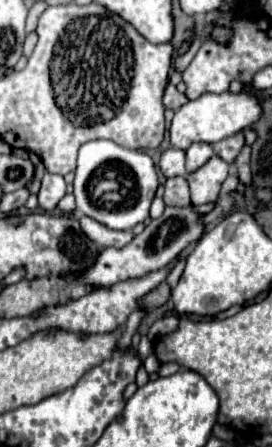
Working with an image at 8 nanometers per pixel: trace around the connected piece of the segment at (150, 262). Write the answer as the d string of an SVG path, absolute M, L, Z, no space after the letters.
M166 206L164 214L158 220L152 220L142 234L134 236L134 240L124 248L104 248L98 256L98 262L88 268L82 276L82 282L96 284L96 286L112 286L118 280L144 276L152 270L160 270L166 264L170 264L182 250L186 250L190 244L198 242L206 230L206 224L200 220L202 216L196 212L196 208L184 206Z

